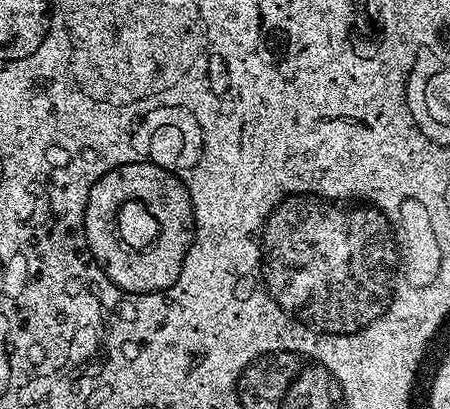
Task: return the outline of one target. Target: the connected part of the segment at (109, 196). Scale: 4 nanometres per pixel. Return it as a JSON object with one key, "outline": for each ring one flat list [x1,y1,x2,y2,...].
{"outline":[[154,154,150,158,133,158,131,162,118,162,118,166,109,166,102,170,102,175,94,178,91,186,86,186,86,202,84,208,80,211,80,220,78,222,80,233,84,236,86,250,92,256,94,271,102,274,102,279,110,282,114,290,119,290,126,294,126,298,166,298,178,282,182,282,182,274,186,274,186,262,190,262,190,254,194,254,194,246,198,246,198,206,194,206,194,190,190,190,190,182,178,174,178,166,162,166,162,162,154,162]]}

